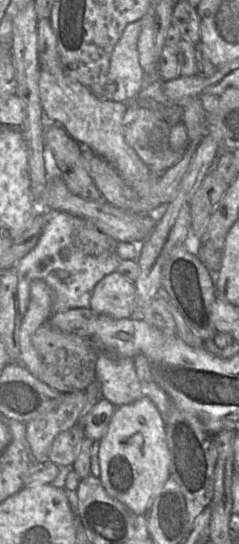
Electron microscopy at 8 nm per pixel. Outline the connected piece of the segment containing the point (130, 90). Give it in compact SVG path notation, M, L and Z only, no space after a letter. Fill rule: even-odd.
M141 20L129 23L111 53L106 90L116 102L135 100L143 86L144 74L138 56Z

